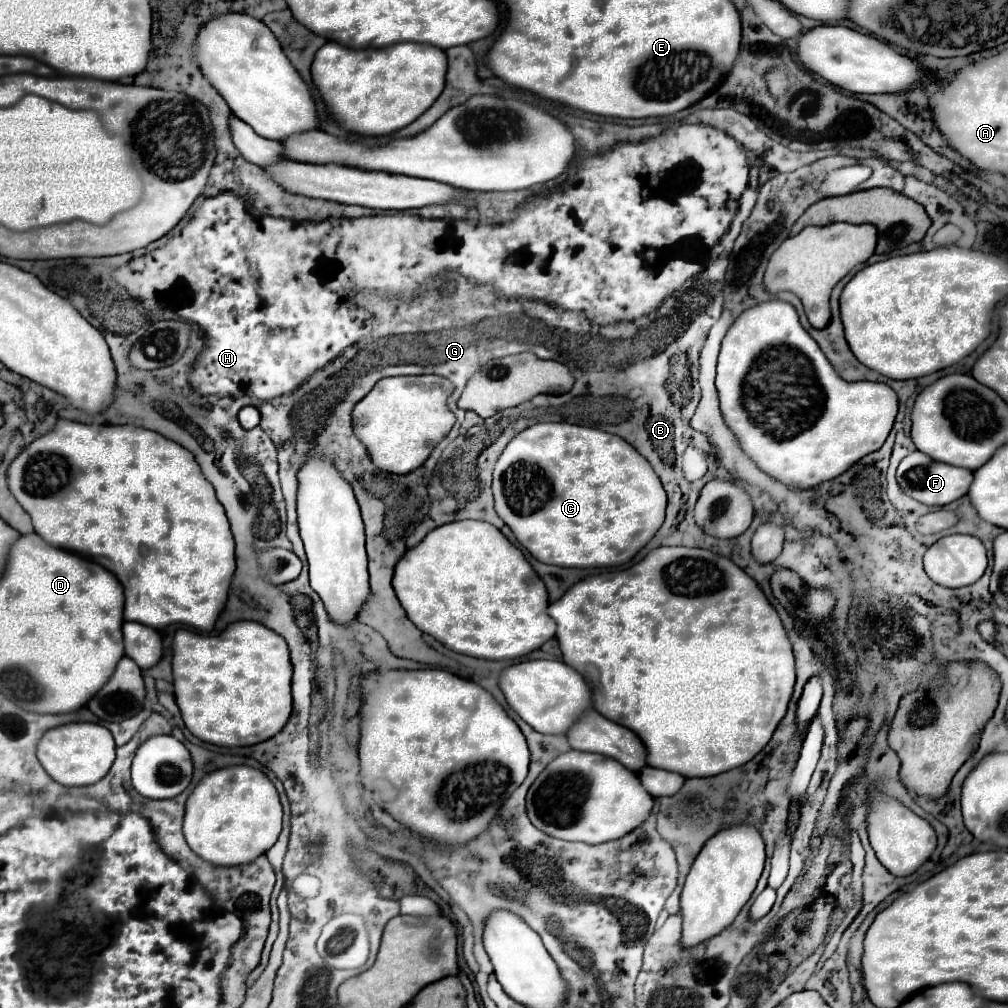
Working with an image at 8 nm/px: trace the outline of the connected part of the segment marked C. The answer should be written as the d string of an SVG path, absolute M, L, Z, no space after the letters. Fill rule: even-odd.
M537 423L513 437L495 463L491 491L497 515L511 527L517 541L537 561L559 567L629 563L663 525L667 505L665 489L653 467L625 439L571 423Z

